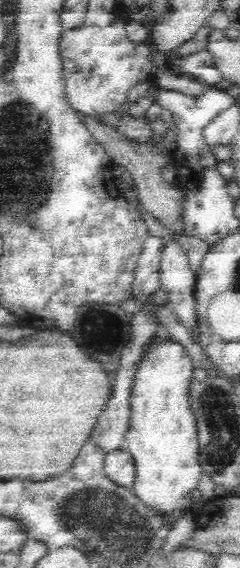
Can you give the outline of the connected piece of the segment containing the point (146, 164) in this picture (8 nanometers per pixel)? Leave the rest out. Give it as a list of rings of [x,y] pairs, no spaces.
[[[81,116],[82,122],[93,135],[93,138],[102,144],[107,152],[112,164],[119,165],[129,172],[133,177],[134,190],[142,202],[147,213],[154,216],[163,226],[176,234],[183,233],[183,223],[181,223],[181,204],[183,204],[183,195],[177,185],[166,183],[163,180],[162,170],[167,164],[172,163],[175,156],[175,136],[171,130],[167,131],[165,138],[160,143],[151,145],[150,143],[138,143],[129,140],[125,134],[119,132],[116,128],[99,123],[99,121],[86,116]]]

